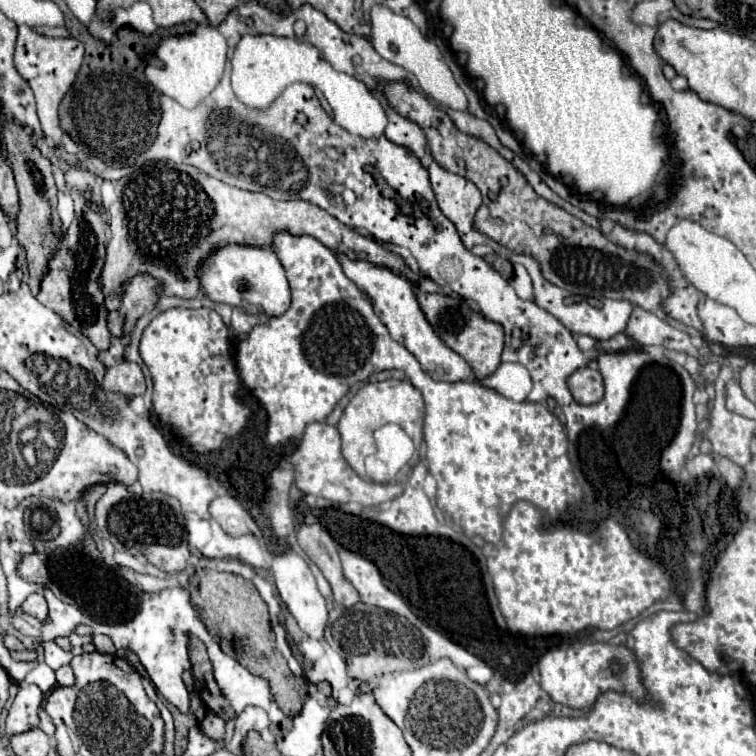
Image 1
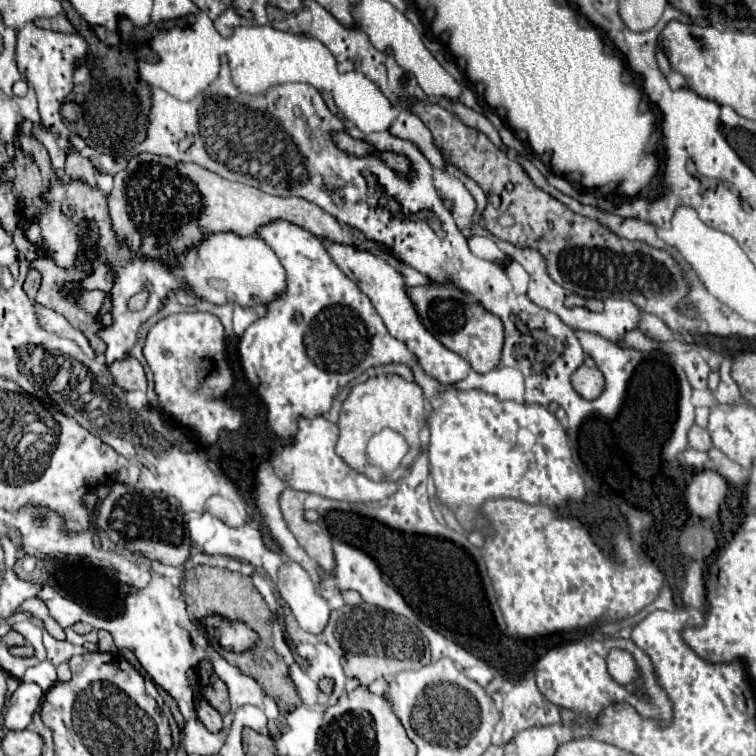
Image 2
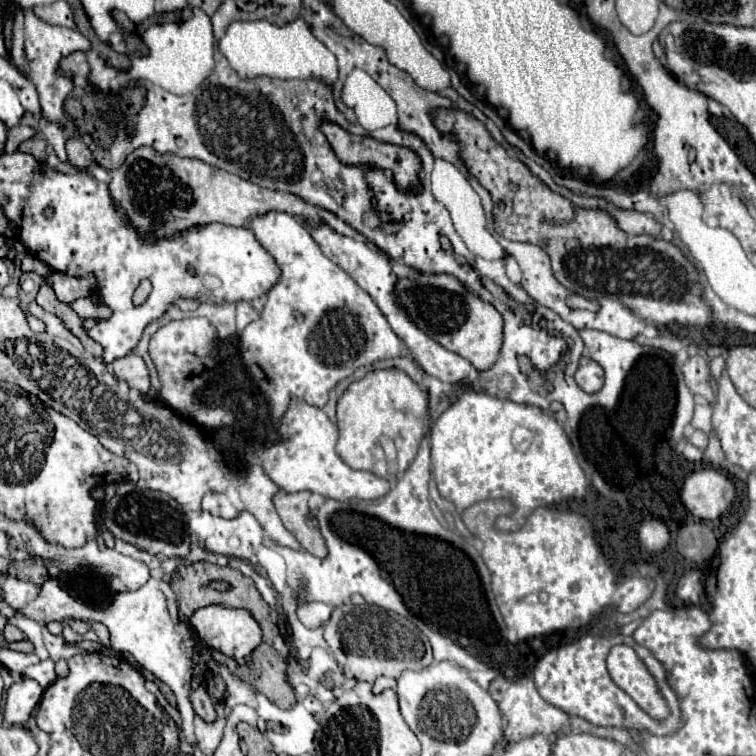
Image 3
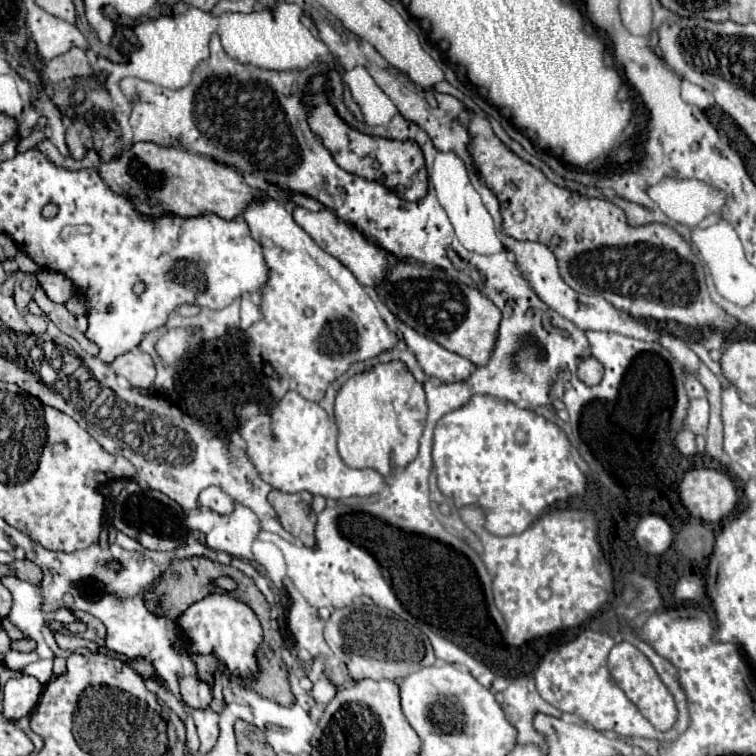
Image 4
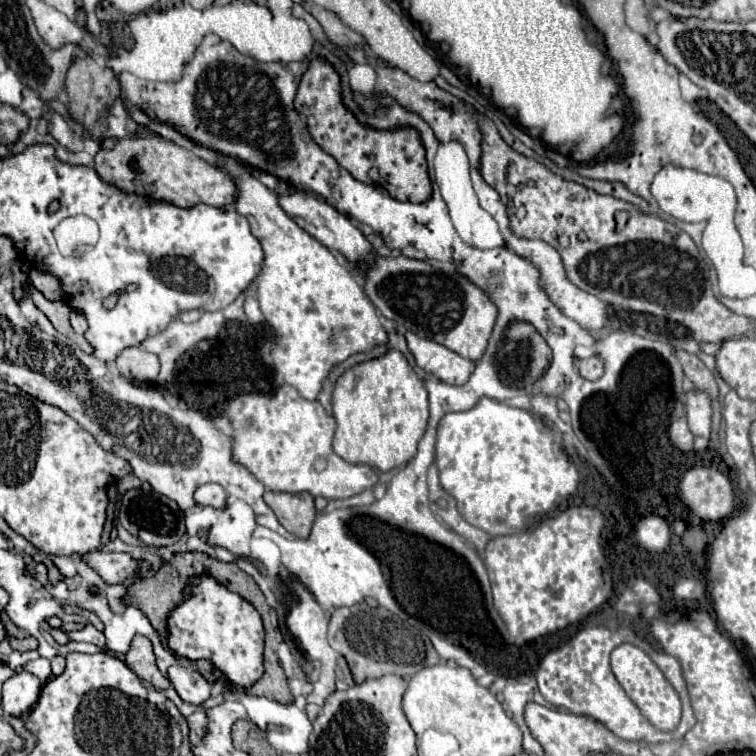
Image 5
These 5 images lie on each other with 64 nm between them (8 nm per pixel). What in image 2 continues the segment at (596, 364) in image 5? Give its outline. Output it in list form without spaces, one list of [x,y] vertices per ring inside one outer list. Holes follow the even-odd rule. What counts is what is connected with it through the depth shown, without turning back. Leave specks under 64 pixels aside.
[[[586,362],[582,364],[574,374],[572,374],[572,386],[576,388],[576,392],[586,398],[586,400],[594,400],[600,396],[600,392],[604,390],[604,374],[598,370],[596,364]]]

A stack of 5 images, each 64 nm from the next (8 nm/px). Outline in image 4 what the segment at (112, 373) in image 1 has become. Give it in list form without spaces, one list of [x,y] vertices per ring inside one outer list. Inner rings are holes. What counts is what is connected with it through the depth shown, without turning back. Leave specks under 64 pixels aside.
[[[130,350],[122,356],[118,356],[112,362],[112,366],[120,376],[124,376],[136,388],[148,390],[154,384],[154,378],[156,378],[154,362],[152,362],[150,354],[146,354],[142,350]]]

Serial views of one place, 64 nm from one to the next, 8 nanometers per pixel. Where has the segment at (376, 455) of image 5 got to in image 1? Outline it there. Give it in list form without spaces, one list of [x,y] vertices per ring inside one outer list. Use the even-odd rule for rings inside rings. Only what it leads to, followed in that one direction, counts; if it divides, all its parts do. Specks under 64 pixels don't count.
[[[382,380],[382,382],[370,382],[364,384],[348,402],[348,406],[342,412],[342,418],[338,422],[338,432],[342,438],[342,456],[344,460],[354,468],[358,476],[364,480],[370,479],[364,468],[364,458],[374,452],[374,440],[372,434],[384,424],[400,424],[402,430],[412,440],[422,440],[422,426],[424,426],[424,400],[422,392],[408,384],[406,380]]]

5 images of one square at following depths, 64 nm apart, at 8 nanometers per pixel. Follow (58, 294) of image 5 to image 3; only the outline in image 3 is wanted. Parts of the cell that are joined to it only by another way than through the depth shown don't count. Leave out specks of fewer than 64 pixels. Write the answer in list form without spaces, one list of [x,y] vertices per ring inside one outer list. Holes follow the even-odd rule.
[[[52,272],[48,278],[46,278],[48,286],[54,290],[56,298],[60,302],[72,302],[80,296],[88,296],[88,288],[94,288],[96,286],[96,280],[94,276],[88,276],[88,278],[72,278],[72,276],[66,276],[66,274],[60,274],[60,272]]]

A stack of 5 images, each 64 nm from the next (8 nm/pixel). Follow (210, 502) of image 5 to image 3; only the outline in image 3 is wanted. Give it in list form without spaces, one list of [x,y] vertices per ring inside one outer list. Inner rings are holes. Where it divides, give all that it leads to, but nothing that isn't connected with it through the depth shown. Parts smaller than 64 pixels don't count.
[[[208,492],[202,498],[202,510],[208,510],[208,512],[212,512],[216,516],[222,516],[222,518],[234,518],[238,514],[234,504],[228,500],[228,496],[218,494],[218,492]]]

